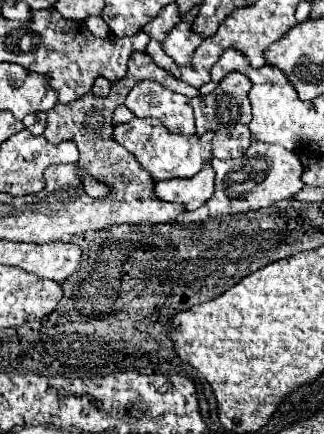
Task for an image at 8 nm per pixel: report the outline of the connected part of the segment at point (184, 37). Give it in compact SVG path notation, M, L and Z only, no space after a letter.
M179 21L163 39L163 51L175 59L175 63L187 63L187 59L191 59L191 51L195 51L195 47L203 41L199 39L199 35L191 35L191 23L187 21Z

